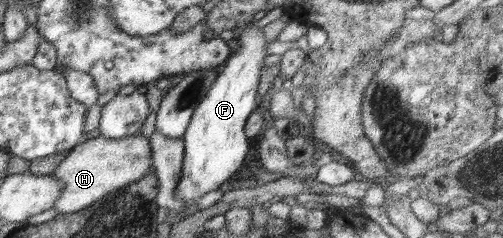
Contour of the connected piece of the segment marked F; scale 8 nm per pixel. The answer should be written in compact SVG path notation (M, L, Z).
M251 22L237 35L238 49L231 50L206 97L193 110L183 133L183 168L176 195L188 205L195 204L207 192L224 189L229 178L241 169L243 160L251 153L244 129L247 118L263 107L258 95L259 72L263 70L263 63L269 55L268 42L261 29L259 24Z

